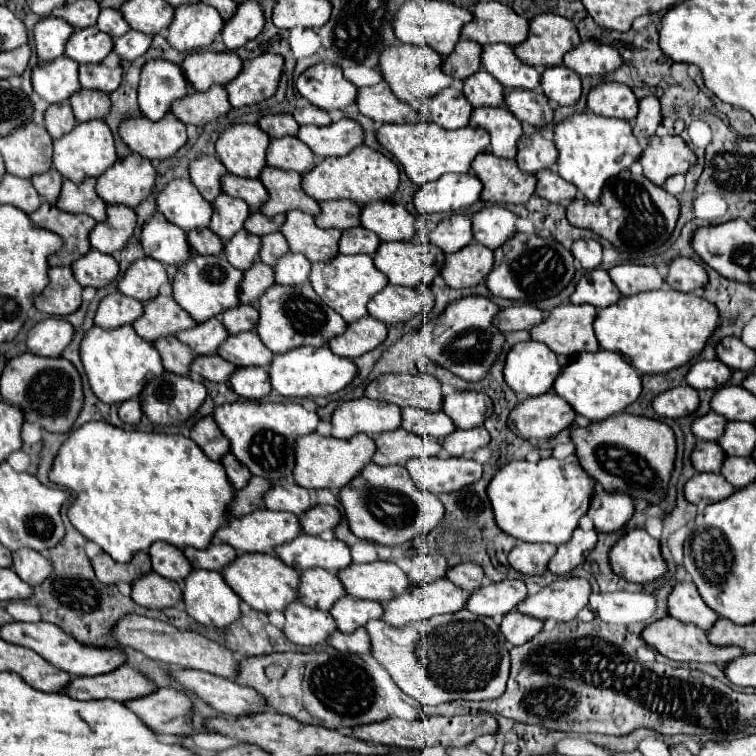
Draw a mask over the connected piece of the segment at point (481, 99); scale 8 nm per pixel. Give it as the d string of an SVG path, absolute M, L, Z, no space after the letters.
M484 70L464 80L464 96L468 98L472 108L502 108L506 98L504 88L500 88L500 84L496 84L496 80L492 80L492 76L488 76L488 72Z

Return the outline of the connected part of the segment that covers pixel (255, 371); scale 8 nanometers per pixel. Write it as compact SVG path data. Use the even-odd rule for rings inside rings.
M258 366L238 368L230 376L230 386L234 388L236 394L240 394L246 400L262 400L272 392L268 372Z

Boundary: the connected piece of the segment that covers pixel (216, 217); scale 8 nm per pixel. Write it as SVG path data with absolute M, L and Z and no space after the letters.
M220 194L214 204L214 214L210 222L210 230L220 236L220 240L228 242L236 232L244 228L244 220L250 216L250 208L244 200L232 198L228 194Z

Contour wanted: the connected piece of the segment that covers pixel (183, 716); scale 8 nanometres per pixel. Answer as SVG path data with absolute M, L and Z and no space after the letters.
M158 688L156 692L124 702L160 740L176 743L176 736L206 732L202 724L190 722L190 698L174 688Z

